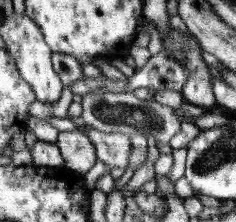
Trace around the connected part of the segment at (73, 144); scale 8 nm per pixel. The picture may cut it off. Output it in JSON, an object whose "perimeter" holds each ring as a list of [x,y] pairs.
{"perimeter":[[[60,131],[56,142],[65,166],[85,175],[96,164],[97,152],[92,141],[80,131]]]}

